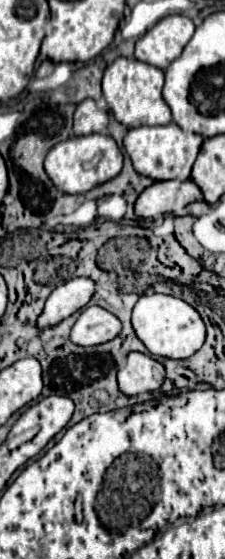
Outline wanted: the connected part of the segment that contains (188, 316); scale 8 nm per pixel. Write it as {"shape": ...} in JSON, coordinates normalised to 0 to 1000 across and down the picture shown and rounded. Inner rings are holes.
{"shape":[[[684,524],[684,528],[622,531],[587,556],[587,581],[613,606],[693,639],[836,642],[907,617],[907,606],[916,606],[916,581],[880,564],[880,556],[844,549],[827,538],[764,528]]]}

